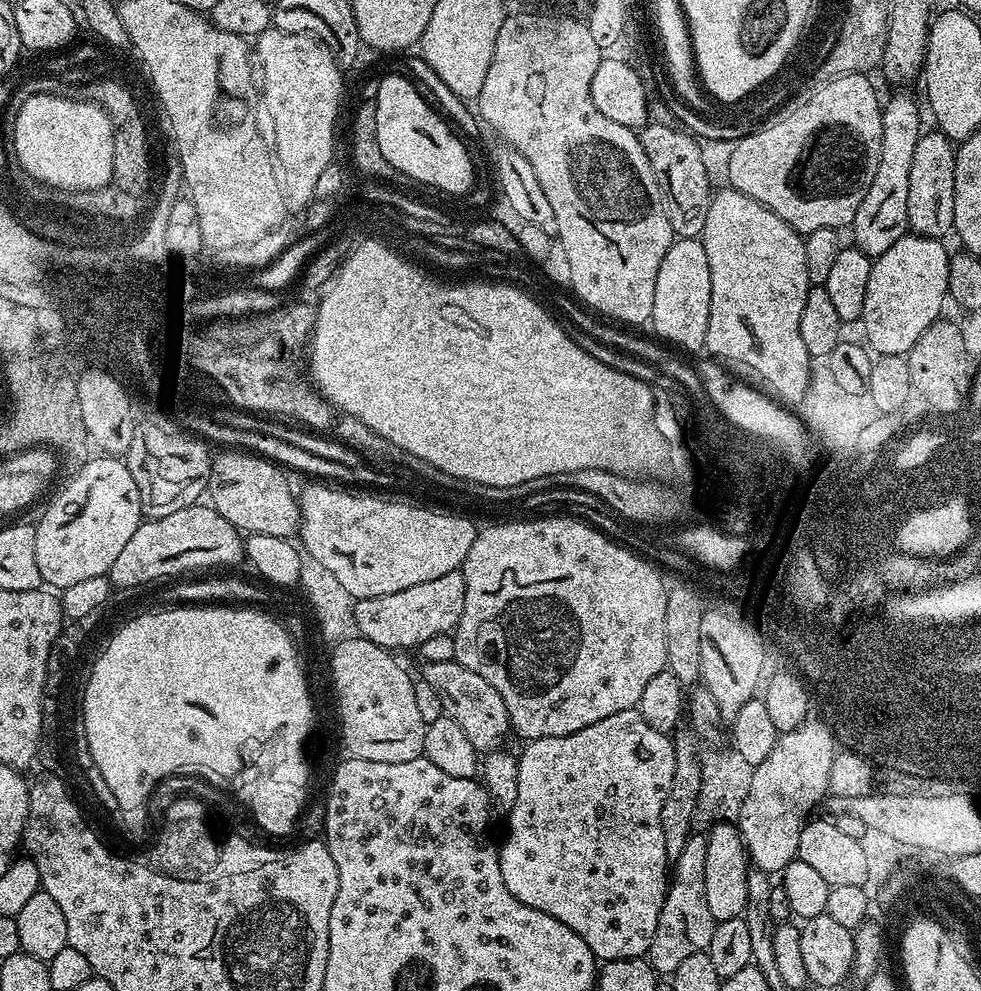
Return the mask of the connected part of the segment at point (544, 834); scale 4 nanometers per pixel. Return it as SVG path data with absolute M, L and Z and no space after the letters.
M631 708L618 714L610 714L610 718L602 718L602 722L594 722L594 726L586 726L574 734L529 740L523 747L524 753L519 753L518 756L518 799L514 802L514 810L506 814L508 833L505 834L504 841L499 841L498 844L502 882L506 882L506 890L510 890L510 894L514 894L518 902L534 906L534 910L542 910L542 914L550 914L550 918L558 918L562 926L570 926L570 930L574 930L574 934L578 934L582 942L590 946L597 961L631 962L639 956L640 959L647 957L650 942L654 942L654 930L658 930L658 914L662 914L662 902L670 883L670 855L663 842L659 814L674 779L673 737L669 733L654 730L654 726L650 726L650 722L642 718L639 710Z

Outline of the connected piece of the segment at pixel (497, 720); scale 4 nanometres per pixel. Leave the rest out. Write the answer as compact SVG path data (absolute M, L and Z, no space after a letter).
M456 659L424 664L422 670L423 680L430 682L430 686L434 686L434 690L438 690L442 698L444 715L462 726L466 738L470 738L470 746L474 746L477 753L487 754L503 745L500 743L510 736L506 702L502 702L502 694L498 694L498 690L494 690L494 686L490 686L486 678L474 674L474 670L466 670L466 666L459 664Z

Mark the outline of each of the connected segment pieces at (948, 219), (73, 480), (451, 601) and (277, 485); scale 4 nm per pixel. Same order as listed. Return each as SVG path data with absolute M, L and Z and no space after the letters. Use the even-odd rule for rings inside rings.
M939 130L925 131L914 146L914 163L910 166L910 191L906 214L908 227L915 235L944 238L953 231L954 222L954 166L956 148Z
M107 454L91 458L80 470L71 473L64 489L52 501L47 501L42 520L35 526L34 554L38 558L38 574L42 574L44 584L52 590L63 590L86 578L107 576L110 566L114 566L118 554L126 542L130 542L141 522L142 498L138 494L138 482L134 482L134 474L130 474L127 463Z
M457 570L442 574L442 578L433 578L430 582L418 582L418 586L406 586L406 590L398 590L394 594L356 600L353 612L359 635L365 640L389 650L416 650L422 642L426 642L426 638L434 638L434 634L451 633L462 618L465 602L464 573Z
M237 448L213 455L206 494L211 507L241 533L269 534L291 539L300 526L299 499L284 476L285 471L271 460Z

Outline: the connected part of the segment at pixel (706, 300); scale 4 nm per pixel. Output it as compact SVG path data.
M696 238L673 239L670 250L666 250L666 258L662 258L662 266L658 266L658 282L654 282L650 328L657 332L655 335L685 353L701 351L710 318L711 285L710 262L706 262L703 243Z

